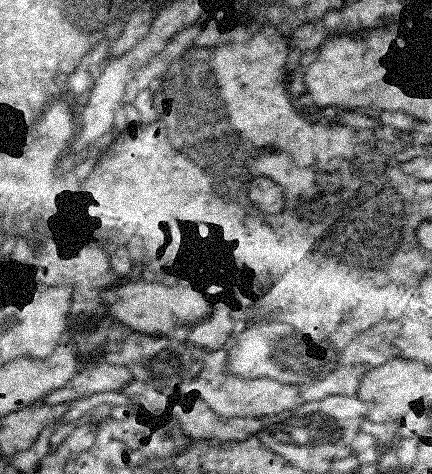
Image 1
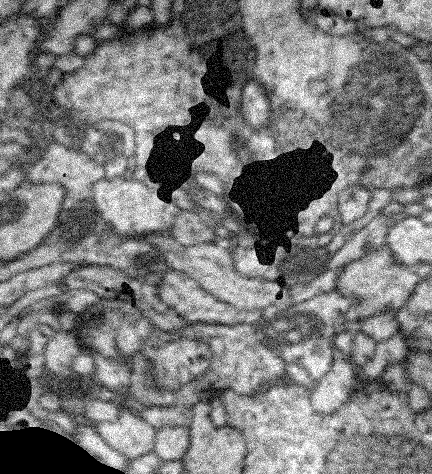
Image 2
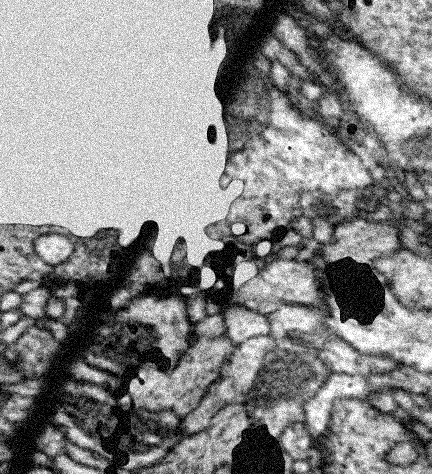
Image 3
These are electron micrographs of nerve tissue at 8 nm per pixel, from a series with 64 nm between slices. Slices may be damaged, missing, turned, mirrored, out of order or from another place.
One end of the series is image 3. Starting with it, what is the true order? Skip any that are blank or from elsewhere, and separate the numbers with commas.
3, 1, 2

